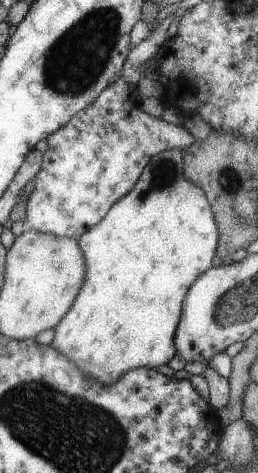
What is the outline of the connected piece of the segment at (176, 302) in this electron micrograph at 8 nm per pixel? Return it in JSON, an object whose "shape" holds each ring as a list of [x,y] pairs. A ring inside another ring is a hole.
{"shape":[[[172,148],[172,150],[164,150],[162,153],[155,154],[143,170],[142,176],[136,181],[131,192],[116,201],[98,224],[92,226],[90,230],[87,230],[76,240],[87,262],[87,272],[74,304],[68,309],[66,316],[53,328],[52,346],[60,354],[64,354],[68,359],[71,359],[80,370],[84,370],[84,374],[88,378],[92,378],[92,382],[100,382],[100,386],[112,386],[128,370],[142,367],[154,369],[158,368],[160,364],[168,364],[168,361],[175,356],[175,329],[178,328],[179,318],[183,314],[183,301],[187,296],[188,289],[195,284],[195,281],[203,273],[207,272],[208,266],[210,266],[210,258],[214,256],[214,248],[218,248],[219,242],[218,224],[215,222],[214,212],[211,210],[211,204],[208,202],[203,188],[196,186],[195,183],[188,182],[183,174],[183,151]]]}

